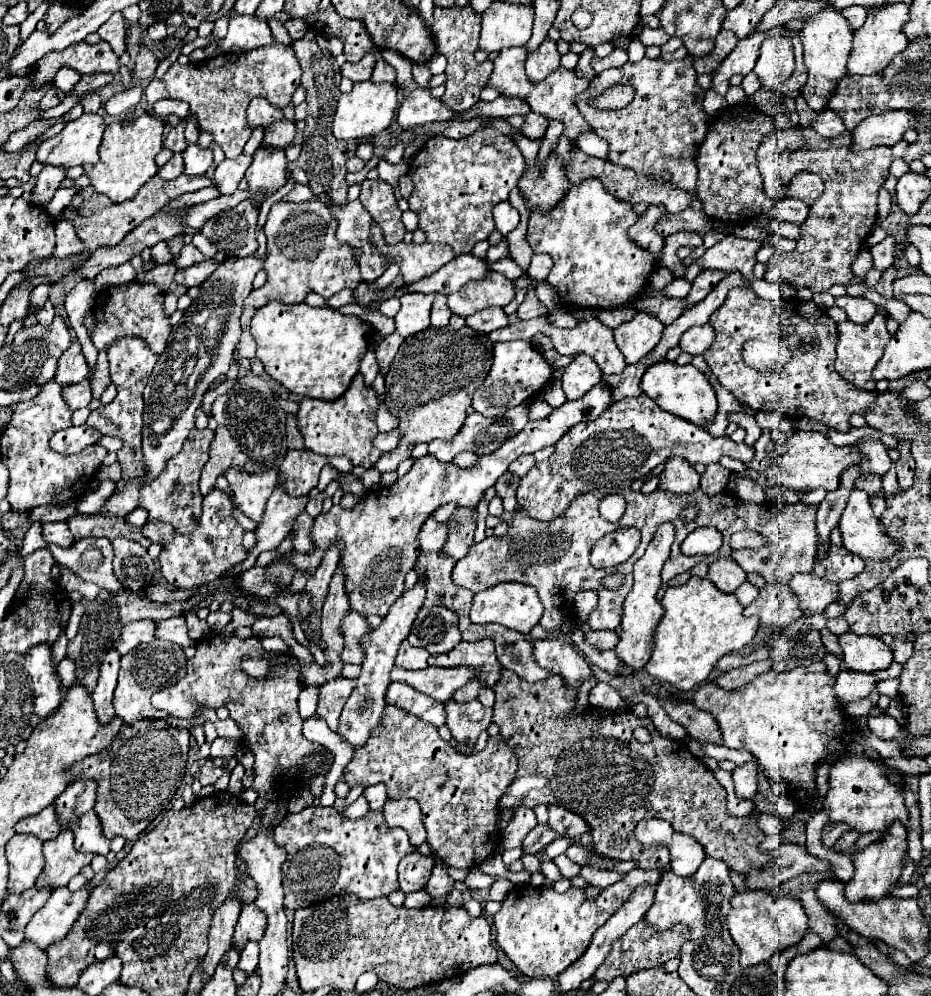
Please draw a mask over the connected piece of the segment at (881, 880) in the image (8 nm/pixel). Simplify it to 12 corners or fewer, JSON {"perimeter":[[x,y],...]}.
{"perimeter":[[905,825],[851,853],[851,903],[879,901],[901,875]]}

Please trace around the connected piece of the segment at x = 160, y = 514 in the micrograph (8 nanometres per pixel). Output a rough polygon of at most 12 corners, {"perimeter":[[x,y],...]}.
{"perimeter":[[193,429],[141,491],[149,519],[191,533],[211,429]]}

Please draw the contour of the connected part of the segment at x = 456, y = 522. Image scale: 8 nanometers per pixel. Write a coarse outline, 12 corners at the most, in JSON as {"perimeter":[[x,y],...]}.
{"perimeter":[[457,507],[443,551],[463,559],[475,543],[477,511]]}

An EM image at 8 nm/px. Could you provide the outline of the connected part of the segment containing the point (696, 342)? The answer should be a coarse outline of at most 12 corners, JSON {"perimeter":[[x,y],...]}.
{"perimeter":[[709,323],[683,333],[679,347],[703,355],[715,339]]}

